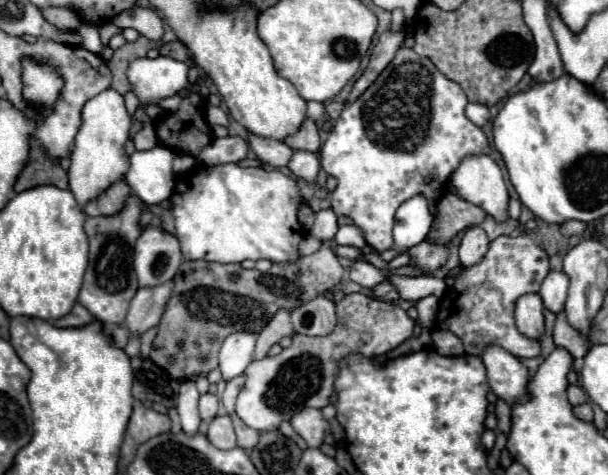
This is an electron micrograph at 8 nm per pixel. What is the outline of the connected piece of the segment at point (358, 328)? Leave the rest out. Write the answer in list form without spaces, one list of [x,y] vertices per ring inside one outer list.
[[[363,293],[345,295],[337,303],[337,327],[325,337],[293,335],[293,345],[277,357],[253,361],[247,369],[247,383],[237,399],[237,417],[259,433],[277,431],[283,421],[291,421],[303,407],[323,409],[335,391],[339,363],[349,355],[385,355],[399,343],[411,337],[415,321],[399,307],[387,301],[373,299]]]

